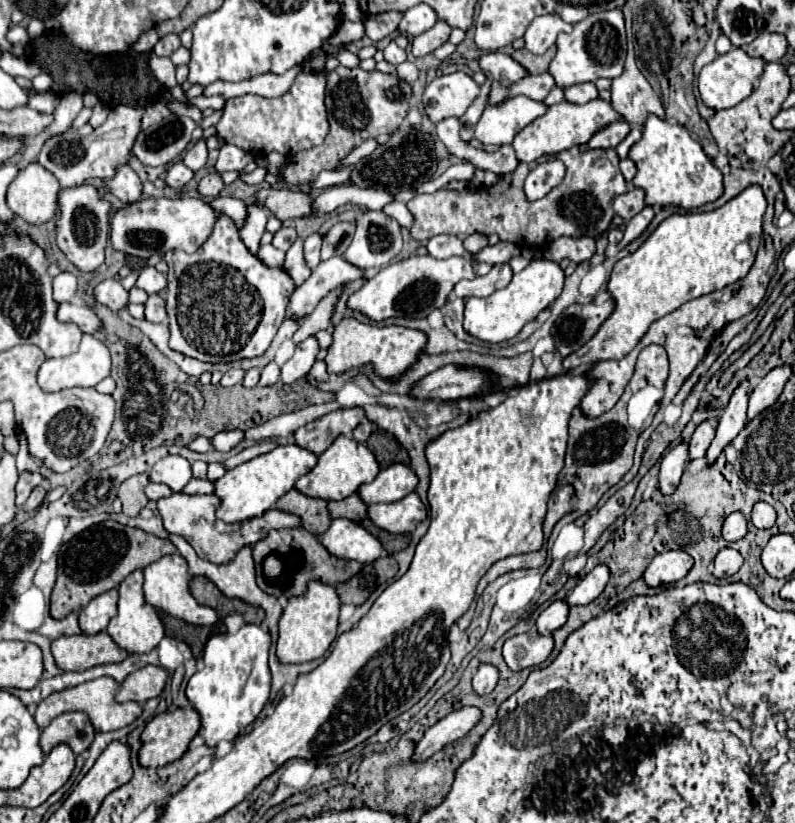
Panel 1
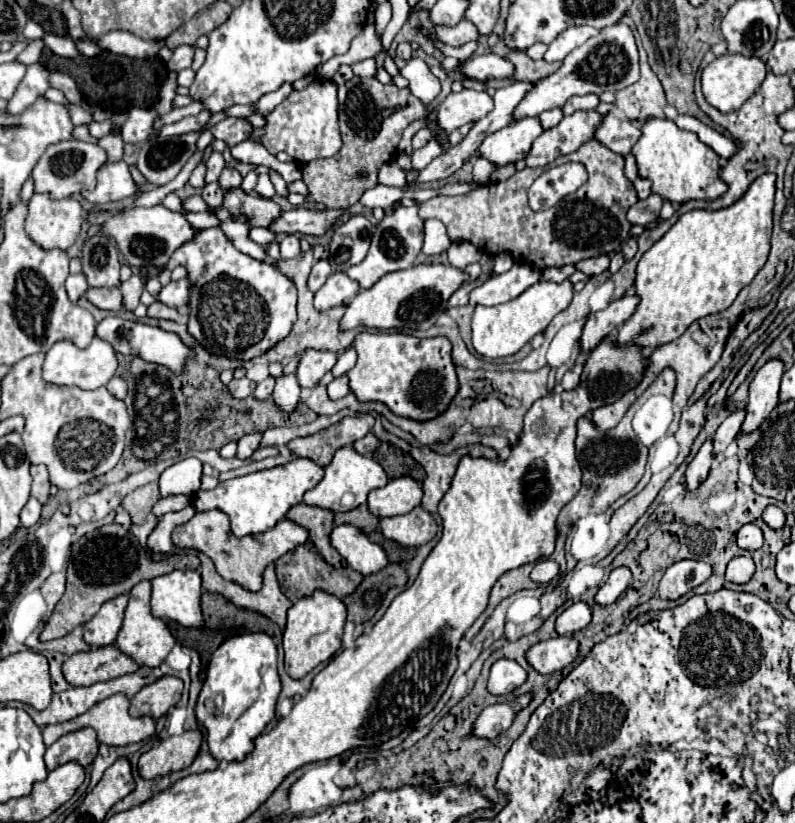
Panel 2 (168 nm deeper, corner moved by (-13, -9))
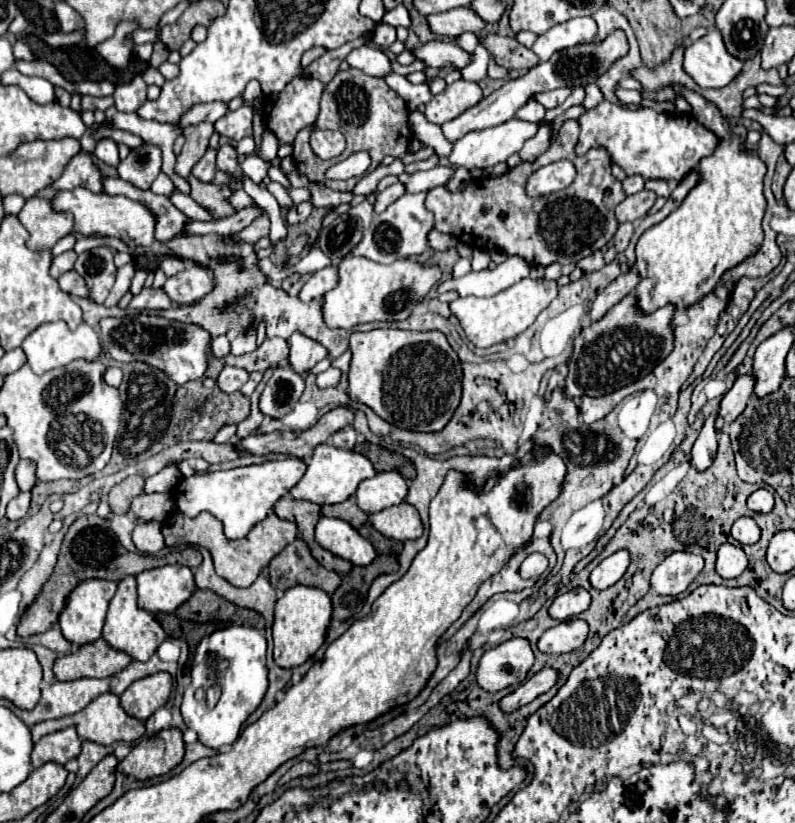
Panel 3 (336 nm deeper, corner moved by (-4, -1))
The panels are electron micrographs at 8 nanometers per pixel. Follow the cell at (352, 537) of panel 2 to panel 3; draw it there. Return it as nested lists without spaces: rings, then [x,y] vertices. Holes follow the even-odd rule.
[[[321,517],[315,529],[315,539],[321,547],[353,565],[369,565],[377,557],[373,545],[343,519]]]

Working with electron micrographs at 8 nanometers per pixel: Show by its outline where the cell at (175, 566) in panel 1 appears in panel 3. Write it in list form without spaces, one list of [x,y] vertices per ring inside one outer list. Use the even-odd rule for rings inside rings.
[[[163,565],[137,575],[139,607],[173,613],[195,591],[193,573],[185,565]]]

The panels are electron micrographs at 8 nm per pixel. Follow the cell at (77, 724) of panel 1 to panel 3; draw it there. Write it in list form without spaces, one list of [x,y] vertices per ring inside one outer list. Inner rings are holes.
[[[67,727],[61,731],[55,731],[51,735],[45,735],[35,743],[31,763],[33,767],[41,767],[47,761],[55,761],[65,765],[69,759],[77,757],[81,753],[81,739],[77,737],[75,727]]]

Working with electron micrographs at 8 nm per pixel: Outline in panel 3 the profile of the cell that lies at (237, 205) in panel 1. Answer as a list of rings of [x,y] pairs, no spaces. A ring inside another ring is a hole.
[[[161,173],[161,175],[159,175],[155,181],[153,181],[151,191],[155,191],[155,193],[159,193],[159,195],[169,197],[169,195],[173,195],[175,185],[173,185],[173,181],[171,181],[171,179],[169,179],[165,173]]]

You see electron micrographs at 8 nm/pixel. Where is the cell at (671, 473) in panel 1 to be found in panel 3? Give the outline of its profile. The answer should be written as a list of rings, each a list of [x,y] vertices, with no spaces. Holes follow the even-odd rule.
[[[715,415],[707,417],[703,429],[691,449],[691,463],[697,471],[705,471],[711,467],[717,451],[717,431],[715,431]]]

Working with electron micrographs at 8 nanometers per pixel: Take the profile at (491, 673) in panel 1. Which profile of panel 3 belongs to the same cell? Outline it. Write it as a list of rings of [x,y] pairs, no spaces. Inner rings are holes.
[[[509,639],[483,653],[477,667],[477,683],[485,691],[501,691],[525,681],[533,665],[533,651],[527,639]]]

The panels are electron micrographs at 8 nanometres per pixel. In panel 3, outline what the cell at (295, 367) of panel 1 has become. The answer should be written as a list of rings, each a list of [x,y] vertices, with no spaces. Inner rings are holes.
[[[293,333],[289,337],[289,365],[297,373],[311,371],[311,367],[325,357],[327,349],[321,343],[305,337],[303,333]]]

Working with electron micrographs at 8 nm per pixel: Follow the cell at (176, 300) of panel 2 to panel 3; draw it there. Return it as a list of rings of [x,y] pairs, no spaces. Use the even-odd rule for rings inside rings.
[[[191,265],[189,269],[173,275],[163,285],[163,291],[169,295],[171,301],[179,305],[189,305],[199,301],[203,295],[207,295],[213,287],[213,271],[203,269],[199,265]]]

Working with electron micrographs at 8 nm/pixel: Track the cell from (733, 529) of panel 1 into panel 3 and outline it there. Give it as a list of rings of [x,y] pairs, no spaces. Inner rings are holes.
[[[739,517],[731,527],[731,535],[741,545],[751,545],[751,543],[759,541],[759,527],[751,517]]]

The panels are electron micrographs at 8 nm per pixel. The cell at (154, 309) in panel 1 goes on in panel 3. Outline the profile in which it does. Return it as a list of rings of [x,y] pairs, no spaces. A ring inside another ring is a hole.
[[[143,289],[139,295],[131,299],[133,309],[169,309],[171,299],[165,295],[163,289]]]

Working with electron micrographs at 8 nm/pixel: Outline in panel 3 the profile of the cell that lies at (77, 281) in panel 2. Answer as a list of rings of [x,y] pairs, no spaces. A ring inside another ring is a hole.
[[[65,251],[65,253],[61,253],[59,257],[55,257],[55,259],[53,259],[53,265],[51,265],[51,277],[57,279],[57,277],[61,277],[63,273],[71,271],[75,259],[77,259],[75,251]]]

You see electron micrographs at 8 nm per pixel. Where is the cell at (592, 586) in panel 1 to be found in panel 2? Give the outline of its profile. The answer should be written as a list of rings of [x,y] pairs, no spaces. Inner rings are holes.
[[[618,567],[618,569],[614,569],[614,571],[610,573],[610,577],[606,579],[606,583],[598,589],[596,601],[598,601],[600,605],[610,605],[610,603],[614,603],[614,601],[628,589],[630,581],[632,581],[632,573],[630,573],[628,567]]]

